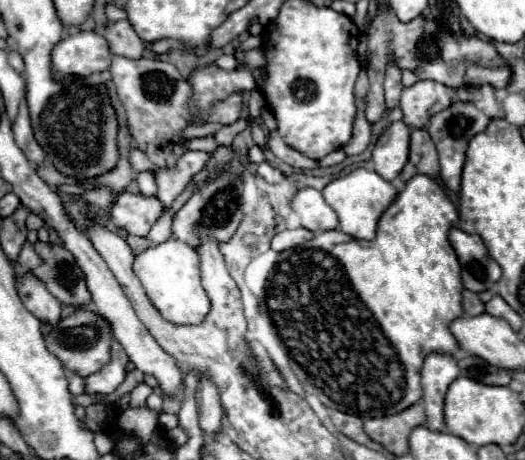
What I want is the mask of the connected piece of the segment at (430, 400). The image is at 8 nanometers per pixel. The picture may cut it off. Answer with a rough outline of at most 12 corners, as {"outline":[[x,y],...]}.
{"outline":[[427,355],[421,369],[427,429],[445,431],[455,357]]}

